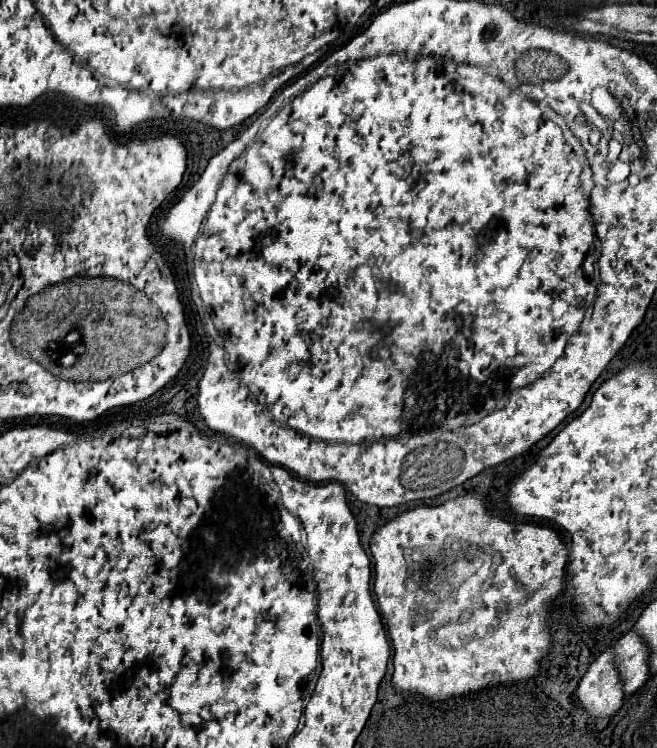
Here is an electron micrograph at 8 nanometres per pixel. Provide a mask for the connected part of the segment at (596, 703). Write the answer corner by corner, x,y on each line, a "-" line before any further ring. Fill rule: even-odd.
613,649
603,651
577,685
579,703
593,719
613,717
623,705
623,685
611,657

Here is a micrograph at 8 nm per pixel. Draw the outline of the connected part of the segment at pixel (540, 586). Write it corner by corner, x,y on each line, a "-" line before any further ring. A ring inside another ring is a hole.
471,493
463,499
451,499
437,507
415,507
405,511
403,515
395,517
393,521
385,523
381,529
375,531
371,537
371,553
375,559
375,597
379,605
381,617
387,621
387,631
393,646
394,673
392,686
397,691
405,693
421,693
431,699
449,699
453,695
463,695
469,691
477,691
489,687
493,683
507,683
507,681
525,681
539,671
541,659
551,649
551,635
549,635
549,601
561,595
563,579
565,579
565,565
567,565
567,549
563,545
555,529
533,523
509,523
499,517
485,517
485,507
477,495

